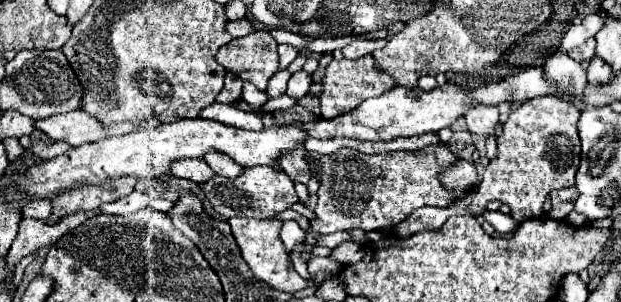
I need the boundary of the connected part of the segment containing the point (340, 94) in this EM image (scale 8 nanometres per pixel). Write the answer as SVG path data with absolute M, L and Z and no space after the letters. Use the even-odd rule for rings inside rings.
M365 55L357 61L349 61L349 59L333 59L329 63L329 67L325 69L325 77L321 79L321 85L323 85L323 93L319 95L319 101L321 101L321 115L325 119L333 119L337 115L343 115L343 113L349 113L353 109L357 109L365 99L369 97L377 97L385 91L389 91L395 81L391 75L383 73L377 65L375 65L375 59L373 55Z

